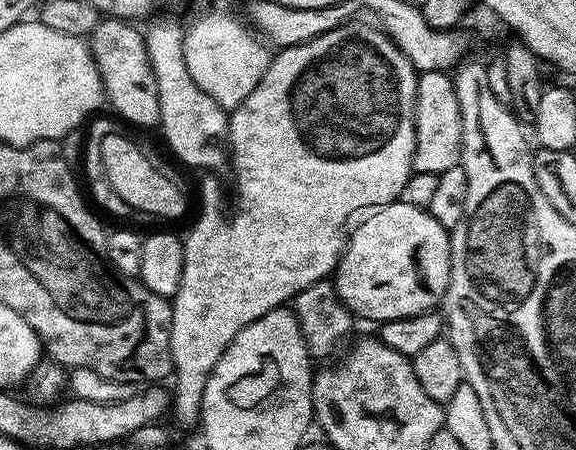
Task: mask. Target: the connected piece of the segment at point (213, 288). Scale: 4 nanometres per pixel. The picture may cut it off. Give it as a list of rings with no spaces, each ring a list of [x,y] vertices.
[[[352,21],[337,29],[331,29],[329,33],[321,33],[321,37],[313,37],[313,41],[284,47],[278,54],[265,69],[257,89],[253,89],[253,93],[249,93],[249,97],[245,97],[245,101],[241,101],[241,105],[234,108],[229,115],[229,171],[235,174],[235,212],[232,213],[231,219],[223,216],[223,191],[215,180],[218,178],[204,178],[207,180],[203,183],[203,212],[196,217],[191,232],[183,239],[183,272],[181,285],[171,303],[171,336],[169,337],[171,370],[173,380],[175,379],[169,415],[183,429],[200,426],[199,414],[203,408],[205,385],[209,385],[209,373],[213,373],[217,361],[221,361],[221,353],[225,353],[233,337],[237,337],[237,333],[245,329],[245,325],[265,317],[265,313],[290,304],[295,295],[301,293],[303,289],[308,289],[309,285],[328,278],[343,255],[345,235],[342,235],[342,231],[347,218],[362,207],[374,209],[396,202],[402,196],[406,182],[413,174],[411,162],[415,152],[417,72],[415,66],[405,57],[405,53],[384,31],[380,31],[378,27],[366,21]]]

